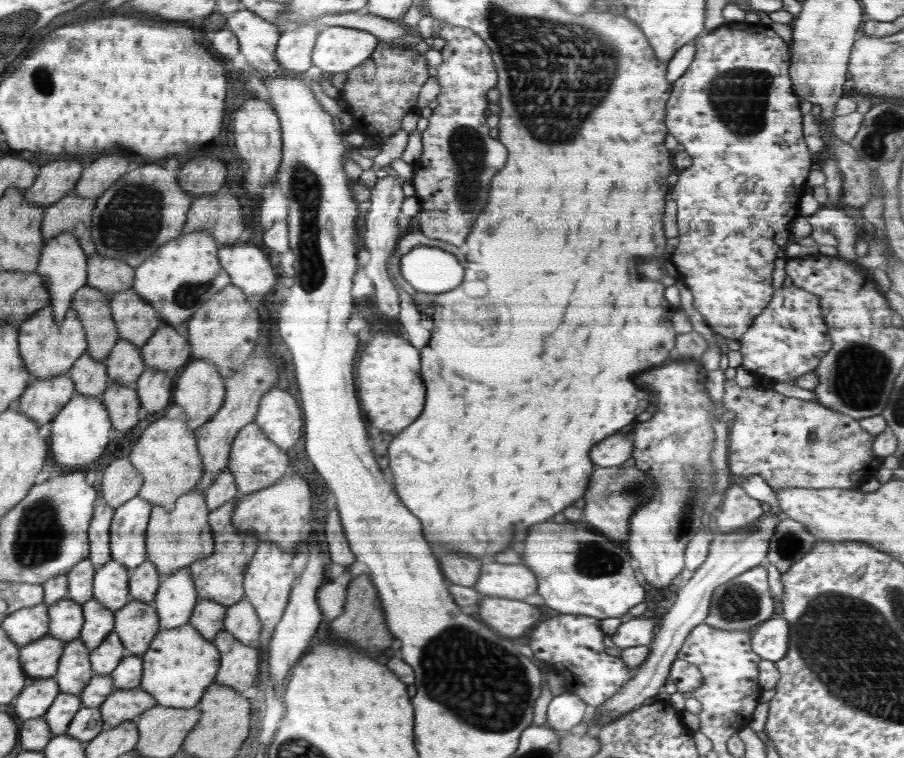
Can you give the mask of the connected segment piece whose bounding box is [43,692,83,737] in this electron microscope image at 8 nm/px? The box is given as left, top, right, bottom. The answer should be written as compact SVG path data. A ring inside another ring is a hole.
M61 692L56 696L52 706L43 714L48 727L50 727L50 733L54 737L66 734L70 721L82 706L83 704L77 694Z

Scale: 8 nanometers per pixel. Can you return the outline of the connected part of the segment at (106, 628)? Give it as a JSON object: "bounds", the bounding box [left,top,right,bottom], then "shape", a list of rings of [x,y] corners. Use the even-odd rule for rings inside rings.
{"bounds":[80,598,116,651],"shape":[[[92,598],[84,604],[85,623],[81,631],[80,641],[92,651],[95,650],[116,626],[116,613],[105,608],[98,600]]]}

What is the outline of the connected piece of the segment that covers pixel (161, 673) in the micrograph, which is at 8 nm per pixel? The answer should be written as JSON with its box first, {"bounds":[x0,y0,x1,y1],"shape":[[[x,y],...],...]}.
{"bounds":[139,623,221,708],"shape":[[[189,623],[158,632],[149,651],[141,657],[143,676],[139,688],[153,694],[156,704],[174,708],[197,706],[205,690],[215,682],[221,659],[213,642],[204,639]]]}

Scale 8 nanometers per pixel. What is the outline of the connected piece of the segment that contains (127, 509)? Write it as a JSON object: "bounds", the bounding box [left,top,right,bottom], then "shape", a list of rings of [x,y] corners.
{"bounds":[109,494,152,570],"shape":[[[138,494],[115,510],[109,528],[111,558],[120,564],[125,564],[129,570],[138,567],[147,558],[145,542],[152,507],[150,501],[142,499]]]}

